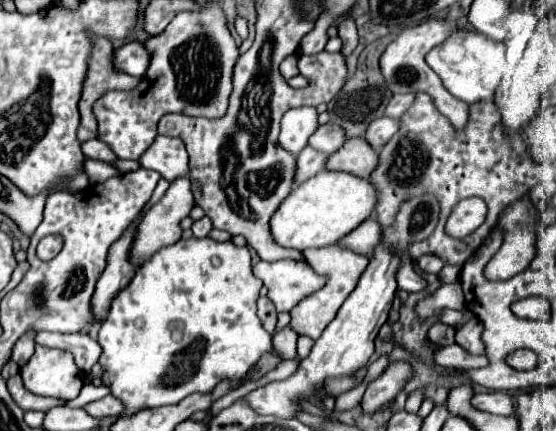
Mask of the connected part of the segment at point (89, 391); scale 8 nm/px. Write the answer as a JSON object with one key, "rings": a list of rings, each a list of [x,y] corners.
{"rings":[[[85,385],[83,389],[81,389],[81,393],[79,393],[79,397],[75,397],[75,399],[71,399],[71,401],[67,401],[65,405],[67,407],[85,407],[87,403],[91,403],[91,401],[97,401],[97,399],[103,399],[105,395],[109,395],[109,389],[105,387],[105,385],[101,385],[101,387],[95,387],[95,385]]]}

